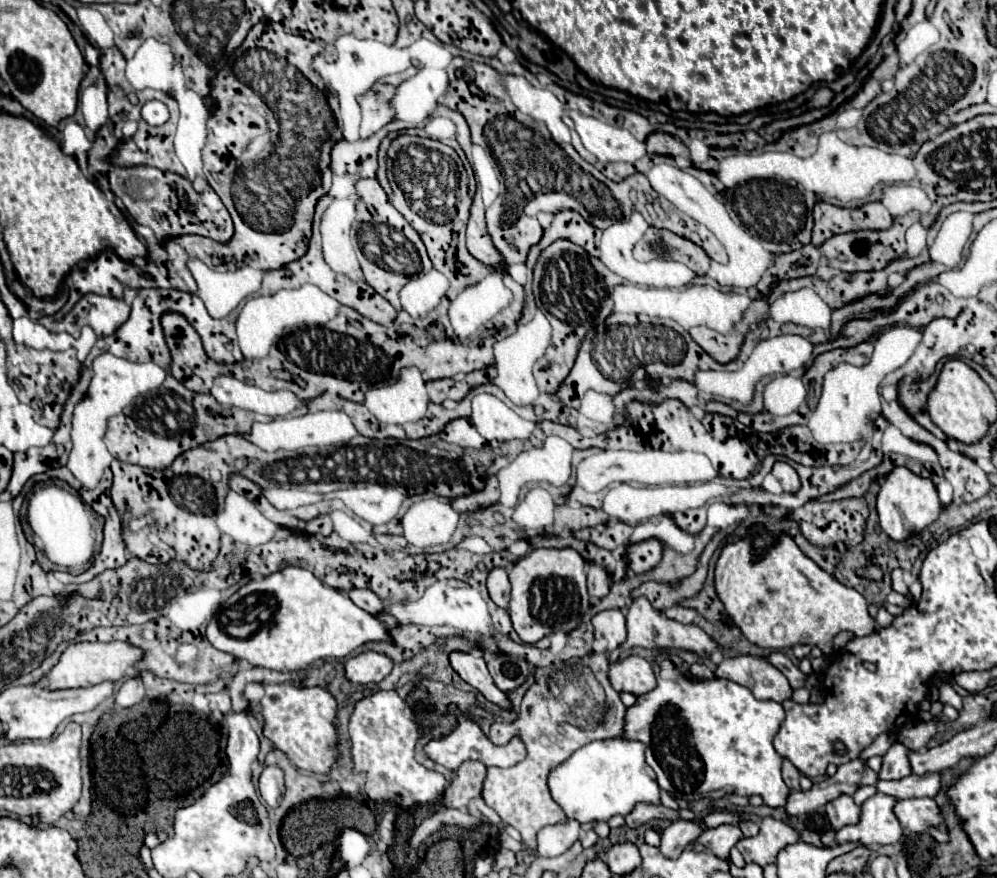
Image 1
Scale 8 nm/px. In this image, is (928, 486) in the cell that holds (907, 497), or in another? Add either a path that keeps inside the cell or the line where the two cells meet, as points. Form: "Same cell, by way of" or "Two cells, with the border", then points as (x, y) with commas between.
Same cell, by way of (919, 496)

